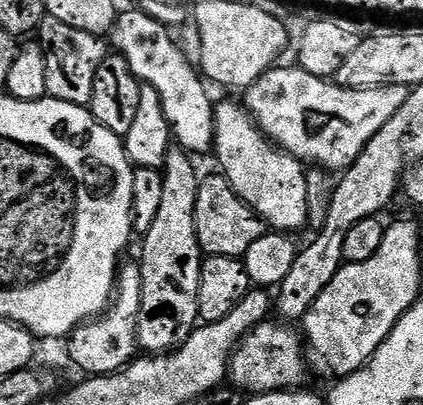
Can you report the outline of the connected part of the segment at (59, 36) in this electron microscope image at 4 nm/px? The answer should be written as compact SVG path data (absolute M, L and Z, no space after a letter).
M49 17L40 22L39 35L38 46L46 63L48 95L58 101L66 101L70 105L88 107L94 93L94 73L98 73L98 65L106 54L106 48L100 44L101 36L91 35L82 29L76 29L72 25L66 25L63 21Z

